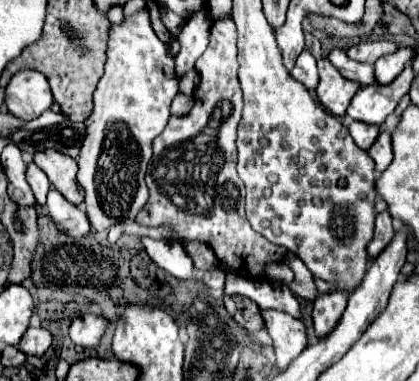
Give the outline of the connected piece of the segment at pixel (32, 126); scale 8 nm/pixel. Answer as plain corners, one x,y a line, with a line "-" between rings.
51,109
45,111
40,117
27,122
22,129
27,131
36,131
36,129
44,129
44,127
52,127
52,125
60,125
66,118
61,113
54,113

